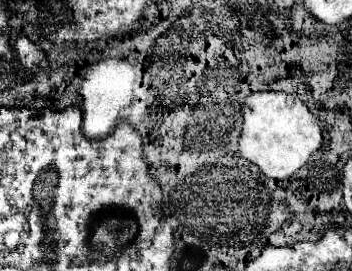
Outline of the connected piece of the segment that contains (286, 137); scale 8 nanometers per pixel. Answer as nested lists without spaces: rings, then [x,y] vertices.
[[[257,91],[245,99],[239,155],[257,165],[265,175],[273,179],[289,179],[321,145],[321,127],[301,99],[275,91]]]

